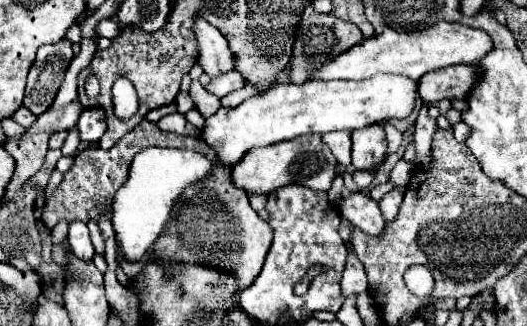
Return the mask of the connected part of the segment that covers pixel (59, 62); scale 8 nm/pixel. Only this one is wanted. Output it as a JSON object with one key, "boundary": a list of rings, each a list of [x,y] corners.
{"boundary":[[[66,38],[38,48],[24,94],[24,106],[32,114],[38,116],[52,104],[72,56],[72,44]]]}

